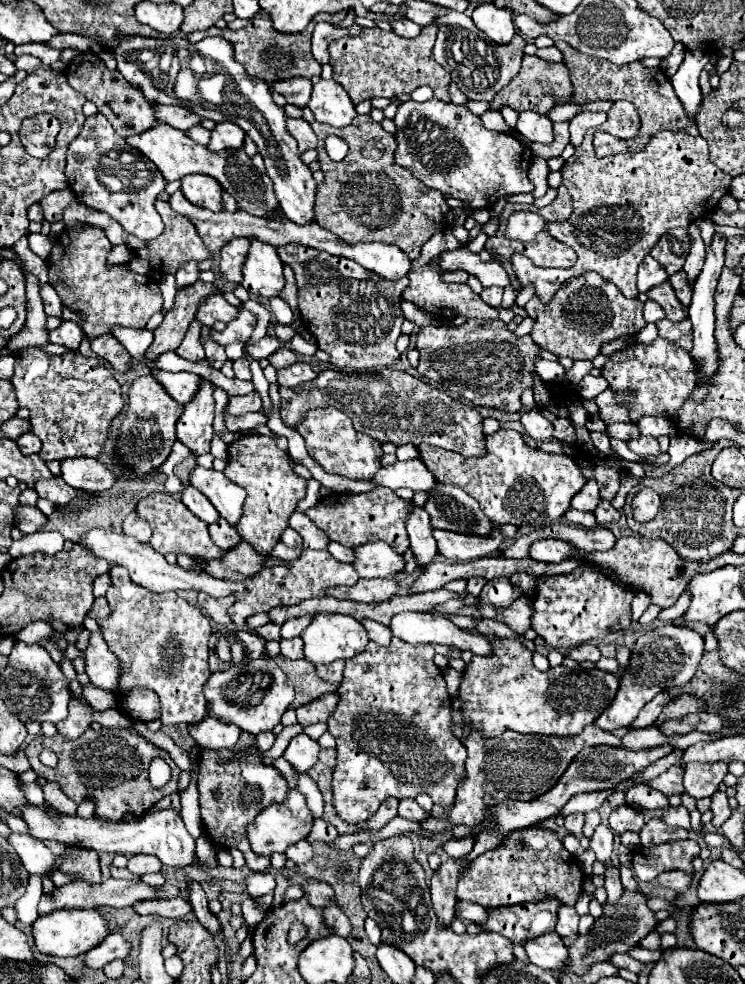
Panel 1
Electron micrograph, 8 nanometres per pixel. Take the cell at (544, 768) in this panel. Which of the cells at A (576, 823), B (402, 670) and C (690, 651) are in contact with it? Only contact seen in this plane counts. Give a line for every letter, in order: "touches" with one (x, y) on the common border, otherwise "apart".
A: apart
B: touches (464, 762)
C: touches (602, 729)

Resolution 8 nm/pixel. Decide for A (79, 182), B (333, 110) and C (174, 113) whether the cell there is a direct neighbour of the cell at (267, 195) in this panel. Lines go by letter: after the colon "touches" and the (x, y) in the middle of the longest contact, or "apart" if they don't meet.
A: touches (147, 158)
B: apart
C: touches (170, 126)

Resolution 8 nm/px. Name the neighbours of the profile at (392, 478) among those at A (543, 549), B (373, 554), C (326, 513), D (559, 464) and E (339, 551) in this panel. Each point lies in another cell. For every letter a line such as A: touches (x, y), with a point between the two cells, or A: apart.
A: apart
B: apart
C: touches (385, 486)
D: touches (427, 469)
E: apart

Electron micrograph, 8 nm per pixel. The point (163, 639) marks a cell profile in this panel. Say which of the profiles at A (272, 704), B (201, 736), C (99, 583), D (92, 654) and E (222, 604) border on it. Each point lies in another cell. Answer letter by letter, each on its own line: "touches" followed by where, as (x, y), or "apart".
A: touches (204, 694)
B: touches (196, 722)
C: touches (109, 585)
D: touches (115, 656)
E: touches (205, 614)

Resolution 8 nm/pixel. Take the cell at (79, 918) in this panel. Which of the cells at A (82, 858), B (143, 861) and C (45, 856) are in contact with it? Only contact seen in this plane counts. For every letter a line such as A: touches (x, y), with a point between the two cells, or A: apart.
A: apart
B: apart
C: apart

